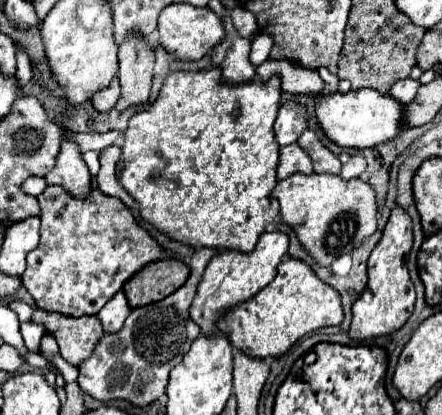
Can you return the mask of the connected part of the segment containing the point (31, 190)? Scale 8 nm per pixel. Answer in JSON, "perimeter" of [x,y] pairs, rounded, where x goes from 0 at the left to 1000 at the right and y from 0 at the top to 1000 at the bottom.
{"perimeter":[[[75,424],[75,429],[61,429],[52,443],[48,443],[48,453],[57,458],[57,467],[70,467],[70,472],[88,472],[97,458],[102,458],[102,434],[97,429],[88,429],[88,424]]]}

